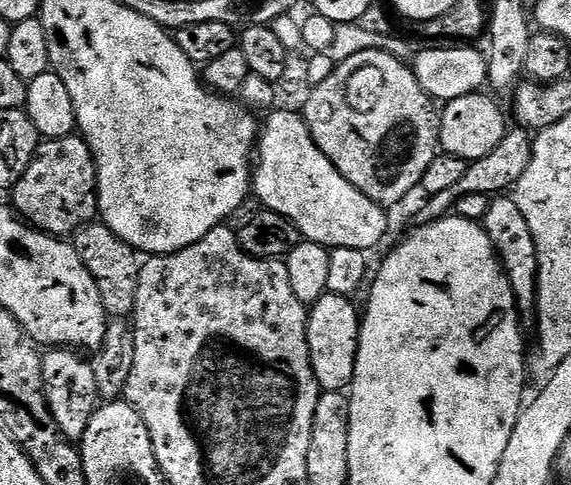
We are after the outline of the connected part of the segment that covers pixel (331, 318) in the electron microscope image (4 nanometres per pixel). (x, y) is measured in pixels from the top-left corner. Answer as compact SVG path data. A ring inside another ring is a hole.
M326 292L308 309L307 346L311 366L319 386L326 392L345 392L353 382L362 321L359 308L353 302L350 297Z

